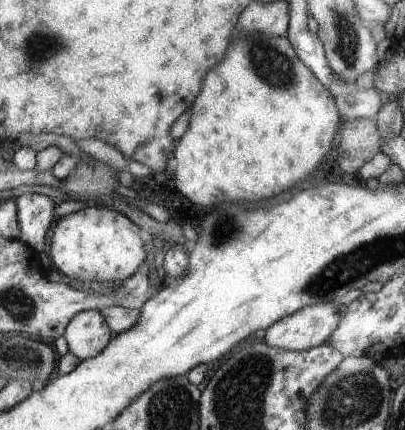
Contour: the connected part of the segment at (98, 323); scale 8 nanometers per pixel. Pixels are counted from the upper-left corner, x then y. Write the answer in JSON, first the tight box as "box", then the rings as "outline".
{"box":[63,309,112,361],"outline":[[[97,309],[75,314],[74,320],[63,334],[69,345],[69,352],[81,361],[95,357],[110,344],[112,333],[106,328],[106,319]]]}

